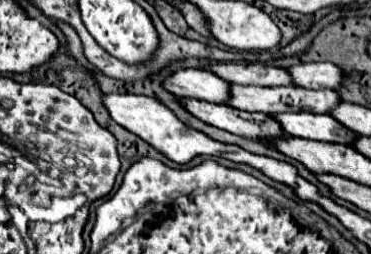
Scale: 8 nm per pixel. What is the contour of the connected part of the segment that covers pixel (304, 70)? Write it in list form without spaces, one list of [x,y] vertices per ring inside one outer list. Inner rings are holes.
[[[308,62],[286,68],[292,84],[300,88],[336,88],[340,86],[340,72],[332,62]]]

